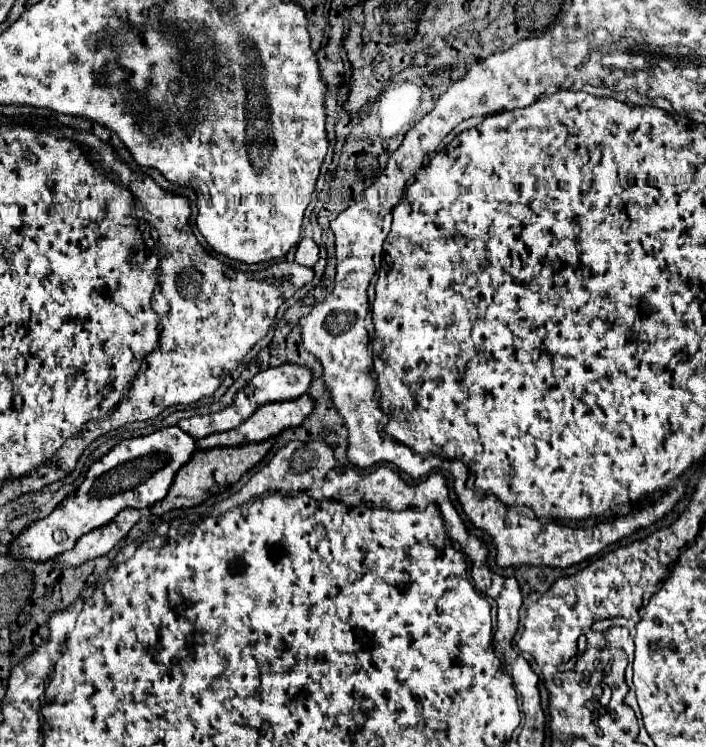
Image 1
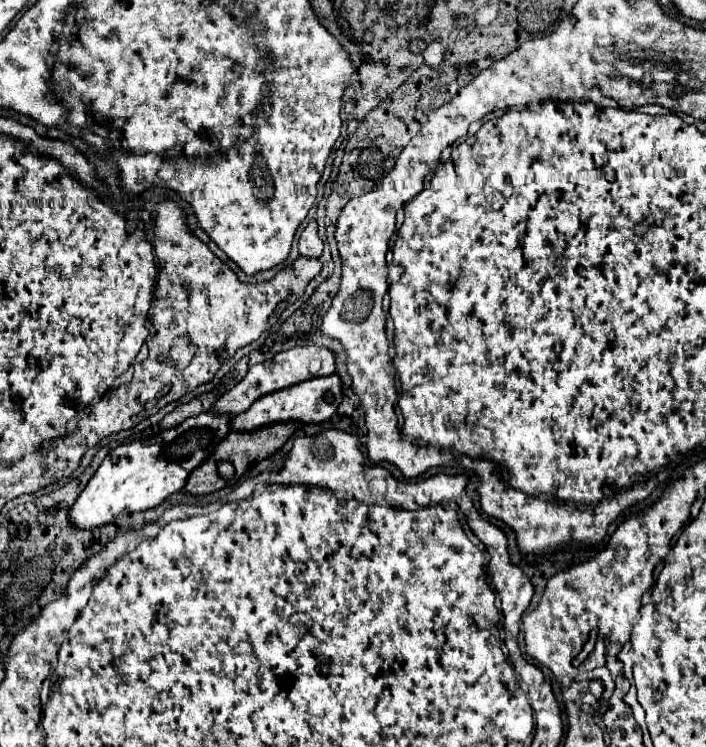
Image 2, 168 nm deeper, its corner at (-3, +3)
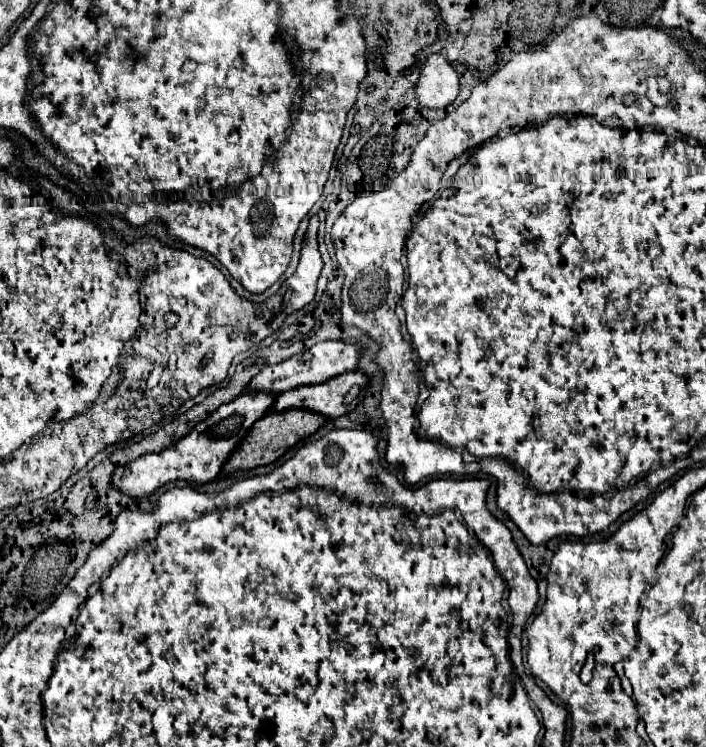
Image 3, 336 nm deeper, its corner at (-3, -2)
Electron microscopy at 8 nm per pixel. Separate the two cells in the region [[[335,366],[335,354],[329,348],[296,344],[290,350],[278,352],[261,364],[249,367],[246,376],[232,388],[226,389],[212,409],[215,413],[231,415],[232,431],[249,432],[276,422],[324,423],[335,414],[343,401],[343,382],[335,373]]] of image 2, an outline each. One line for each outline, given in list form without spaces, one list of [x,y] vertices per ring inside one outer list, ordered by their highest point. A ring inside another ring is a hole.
[[[296,344],[290,350],[278,352],[269,356],[261,364],[249,367],[246,376],[230,389],[226,389],[214,407],[215,413],[222,413],[235,417],[236,414],[245,412],[257,399],[265,397],[270,392],[290,388],[299,382],[311,380],[311,378],[325,377],[335,373],[335,354],[323,346]]]
[[[337,373],[311,378],[311,380],[299,382],[290,388],[270,392],[265,397],[257,399],[245,412],[232,417],[232,431],[249,432],[263,426],[276,424],[276,422],[324,423],[335,414],[341,401],[343,401],[343,382]]]

